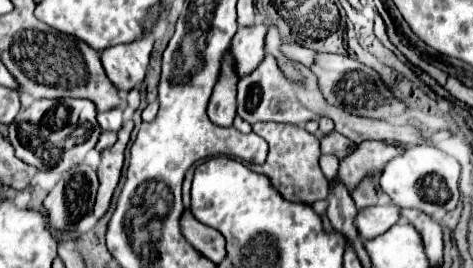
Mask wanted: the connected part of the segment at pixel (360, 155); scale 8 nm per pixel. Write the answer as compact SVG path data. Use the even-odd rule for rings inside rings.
M364 140L362 144L358 144L342 162L340 162L340 170L336 180L330 184L330 190L334 188L336 182L344 184L348 188L348 192L354 192L354 188L366 180L366 178L374 178L376 182L376 192L380 198L384 198L382 188L378 188L378 176L382 174L382 168L394 158L400 156L400 152L406 150L404 146L394 146L382 140Z

